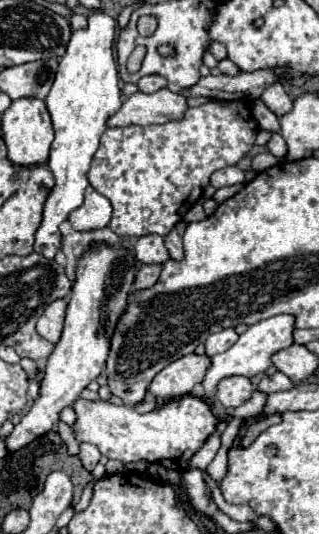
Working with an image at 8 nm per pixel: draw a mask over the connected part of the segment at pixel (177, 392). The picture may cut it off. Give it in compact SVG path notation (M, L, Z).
M196 352L186 354L168 364L162 372L158 372L148 386L148 392L166 400L190 394L194 384L204 380L208 368L210 368L210 358L206 354L202 356Z

